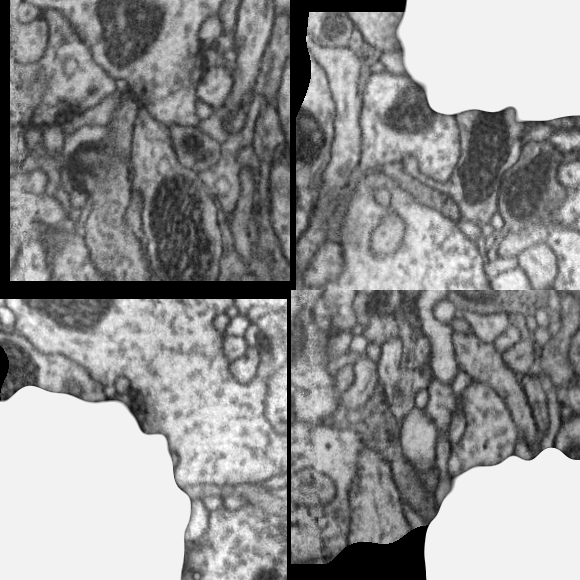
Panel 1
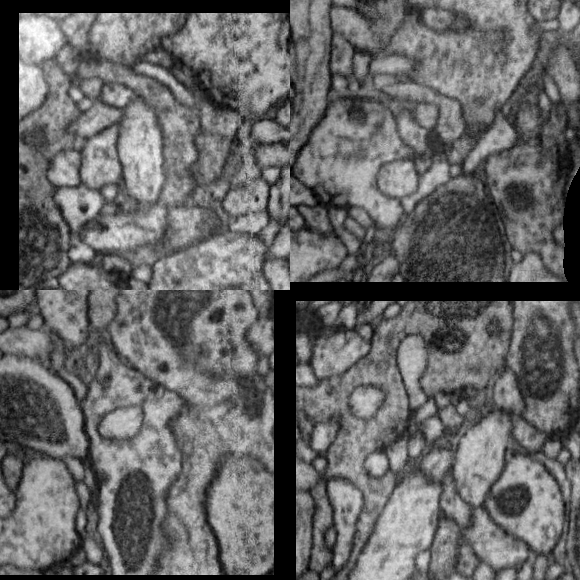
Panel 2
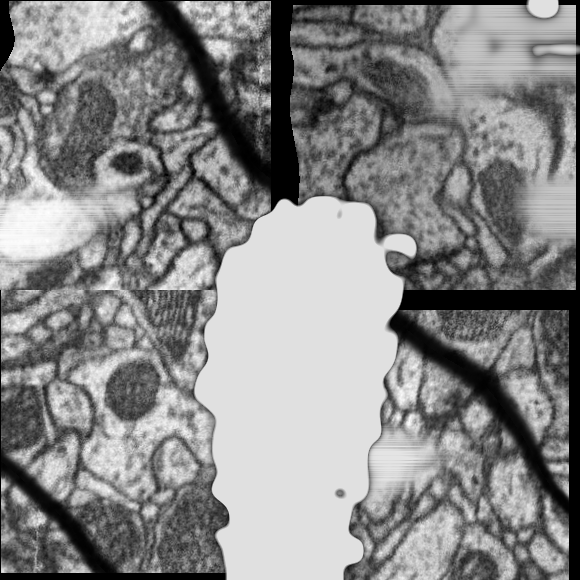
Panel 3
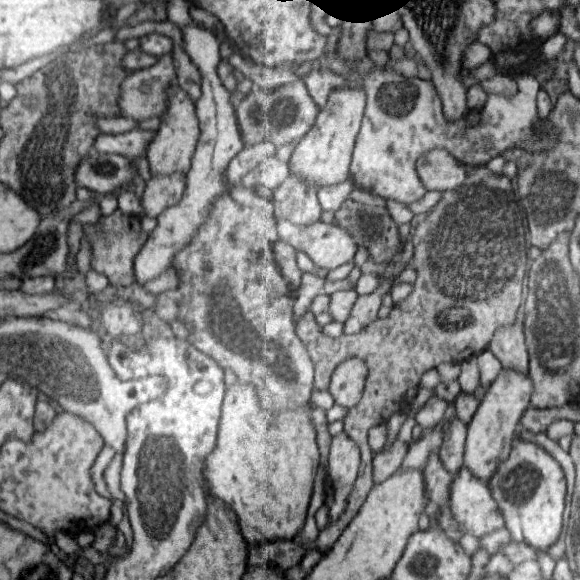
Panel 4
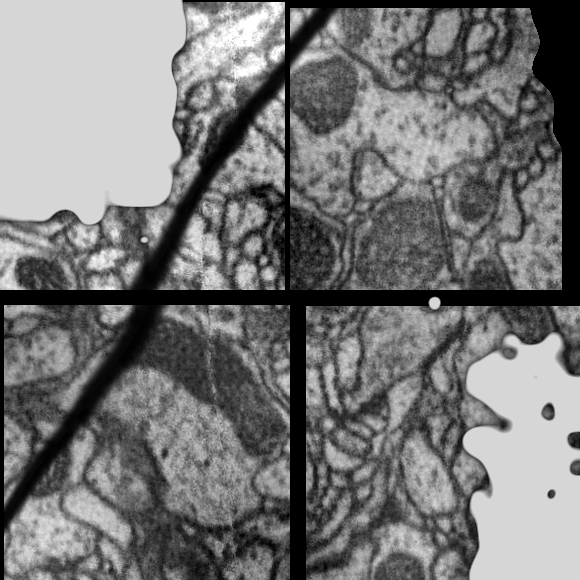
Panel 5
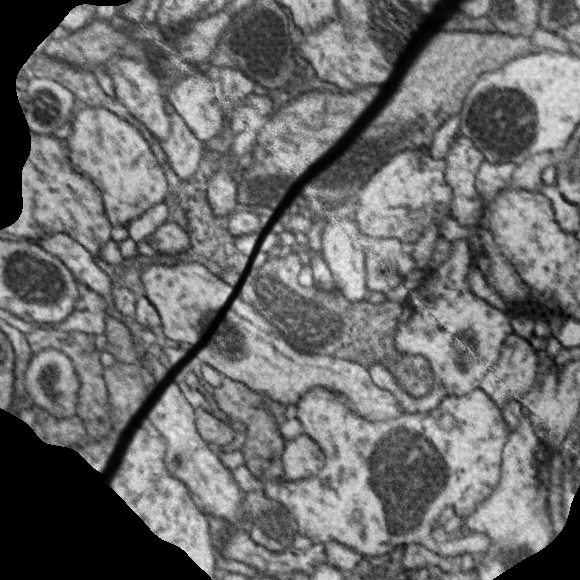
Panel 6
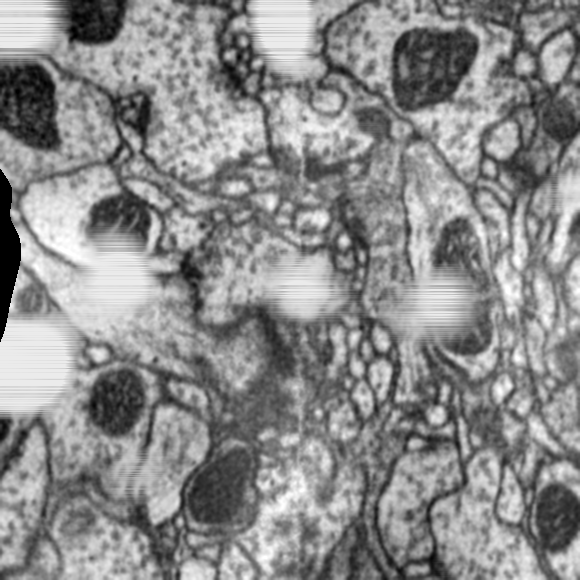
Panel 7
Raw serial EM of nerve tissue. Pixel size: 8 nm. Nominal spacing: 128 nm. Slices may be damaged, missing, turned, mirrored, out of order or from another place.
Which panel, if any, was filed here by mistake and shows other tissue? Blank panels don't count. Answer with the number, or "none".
none

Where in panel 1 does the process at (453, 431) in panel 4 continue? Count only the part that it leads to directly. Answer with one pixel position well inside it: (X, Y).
(509, 338)

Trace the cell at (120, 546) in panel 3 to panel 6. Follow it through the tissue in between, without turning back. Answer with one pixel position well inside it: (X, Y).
(328, 322)

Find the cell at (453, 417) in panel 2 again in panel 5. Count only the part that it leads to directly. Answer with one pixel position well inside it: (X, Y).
(451, 442)

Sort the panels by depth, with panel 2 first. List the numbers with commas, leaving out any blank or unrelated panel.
2, 4, 3, 5, 6, 7, 1

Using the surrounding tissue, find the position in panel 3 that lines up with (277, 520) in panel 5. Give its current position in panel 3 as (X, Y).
(363, 514)

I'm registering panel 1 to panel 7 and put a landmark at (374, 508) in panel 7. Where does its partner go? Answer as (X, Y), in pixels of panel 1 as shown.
(392, 464)

